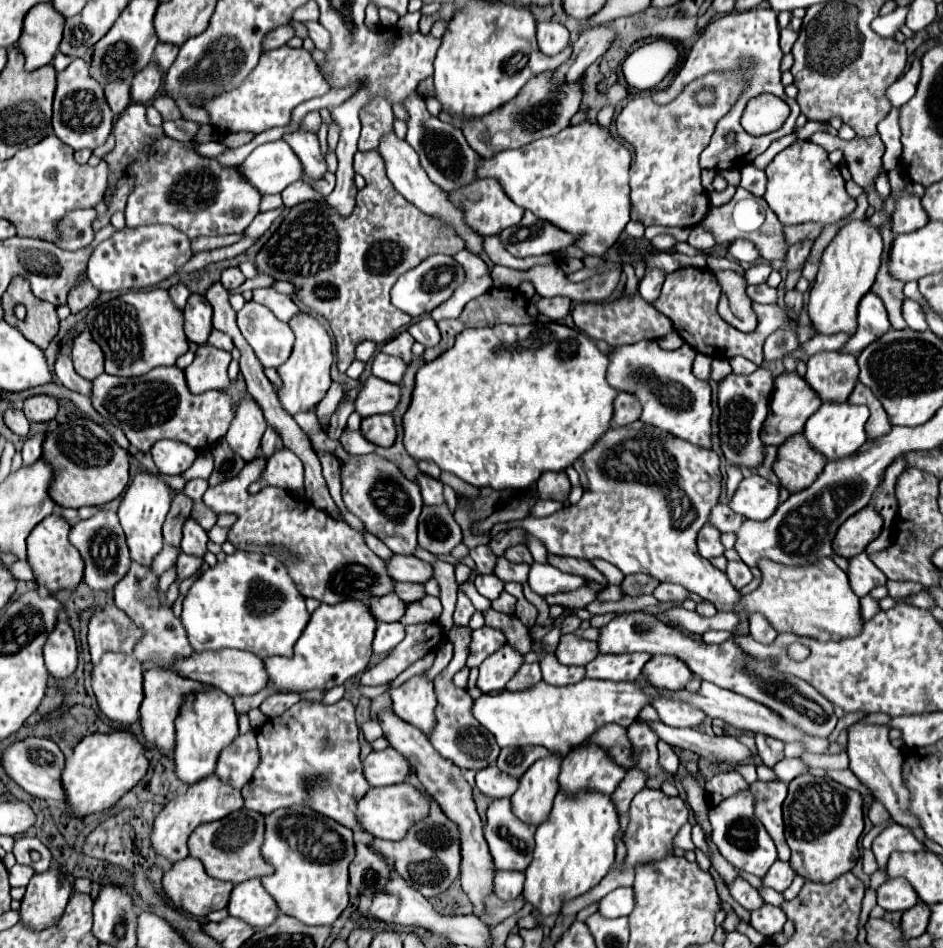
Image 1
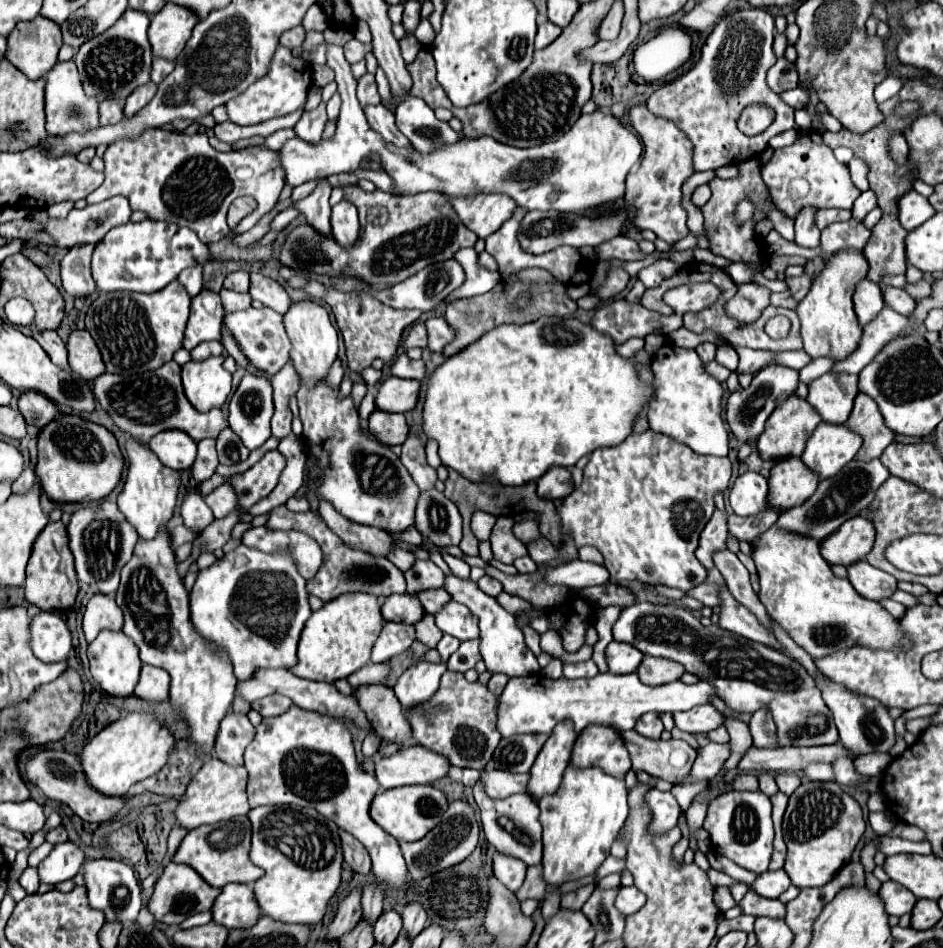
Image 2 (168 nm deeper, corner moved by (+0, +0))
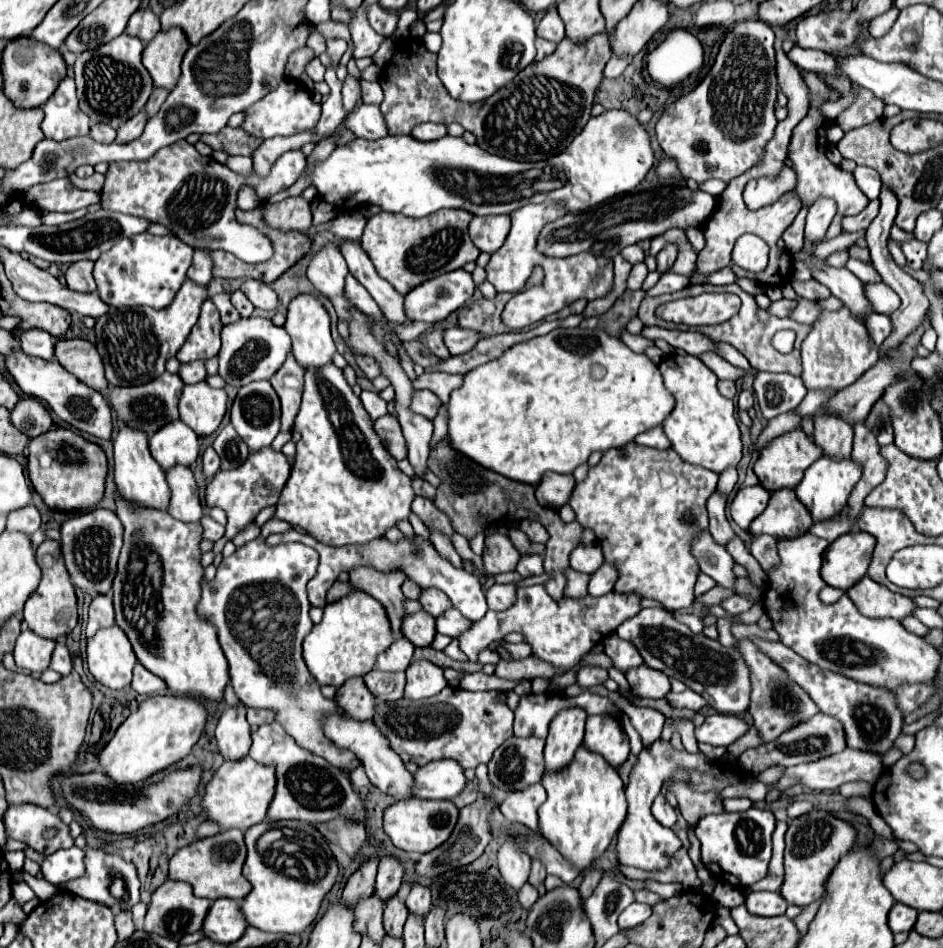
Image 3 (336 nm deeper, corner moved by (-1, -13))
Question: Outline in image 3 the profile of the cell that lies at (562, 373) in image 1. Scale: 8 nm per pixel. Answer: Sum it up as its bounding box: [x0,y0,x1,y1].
[449,328,675,484]

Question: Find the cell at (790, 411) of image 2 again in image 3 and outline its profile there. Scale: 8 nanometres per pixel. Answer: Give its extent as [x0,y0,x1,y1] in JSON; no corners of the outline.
[753,430,823,492]

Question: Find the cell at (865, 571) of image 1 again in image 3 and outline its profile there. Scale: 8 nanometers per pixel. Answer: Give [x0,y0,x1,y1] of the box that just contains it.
[847,576,917,620]

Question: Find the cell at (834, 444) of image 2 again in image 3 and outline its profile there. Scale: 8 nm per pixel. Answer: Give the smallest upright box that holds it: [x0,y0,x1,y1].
[795,456,861,522]

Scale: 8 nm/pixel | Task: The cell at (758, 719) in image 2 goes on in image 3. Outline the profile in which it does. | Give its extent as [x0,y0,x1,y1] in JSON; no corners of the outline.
[737,638,819,742]

